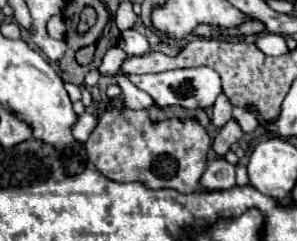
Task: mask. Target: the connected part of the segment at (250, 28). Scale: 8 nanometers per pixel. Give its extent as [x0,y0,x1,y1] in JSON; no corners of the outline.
[235,20,265,36]

